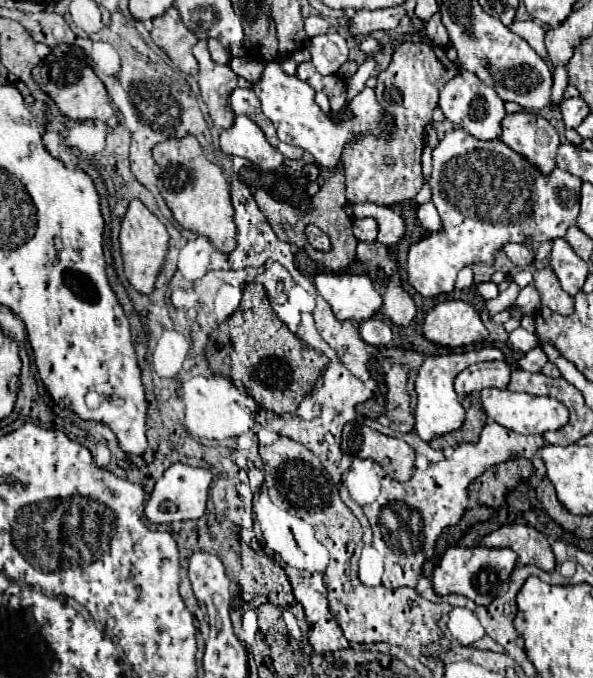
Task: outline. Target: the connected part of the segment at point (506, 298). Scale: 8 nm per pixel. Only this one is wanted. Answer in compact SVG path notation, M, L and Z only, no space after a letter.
M511 281L509 287L507 287L505 291L501 291L501 293L491 301L489 313L499 313L499 311L503 311L503 309L509 309L509 307L515 303L517 295L519 295L519 285L517 285L515 281Z

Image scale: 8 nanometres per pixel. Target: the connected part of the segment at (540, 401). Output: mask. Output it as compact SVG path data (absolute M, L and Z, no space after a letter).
M483 389L481 405L489 419L523 435L543 435L545 431L561 429L567 423L567 407L553 397L537 397L529 393L513 393L509 389Z

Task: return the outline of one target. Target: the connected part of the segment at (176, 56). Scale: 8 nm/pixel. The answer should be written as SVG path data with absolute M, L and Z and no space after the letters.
M175 7L167 9L161 17L153 19L151 39L157 47L161 47L175 67L183 73L197 73L197 61L191 53L191 45L195 45L197 37L183 25L179 11Z

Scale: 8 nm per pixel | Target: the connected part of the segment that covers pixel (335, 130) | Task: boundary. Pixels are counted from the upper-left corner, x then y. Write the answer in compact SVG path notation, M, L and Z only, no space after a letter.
M277 61L273 63L265 63L263 75L257 83L253 83L253 91L261 101L261 111L263 115L273 123L273 127L277 129L277 137L283 143L289 145L297 145L305 151L309 151L313 155L313 159L323 165L323 167L335 167L341 159L341 149L343 145L347 145L349 141L355 139L357 133L371 133L371 135L379 135L383 131L381 125L381 115L383 109L381 105L375 101L375 91L365 87L363 91L359 91L351 105L353 105L353 117L345 119L341 123L333 123L333 119L329 115L325 115L317 103L313 101L313 87L309 87L305 81L297 79L295 75L287 75Z

